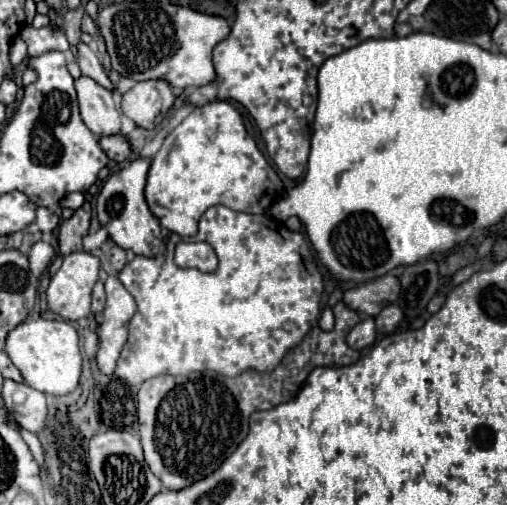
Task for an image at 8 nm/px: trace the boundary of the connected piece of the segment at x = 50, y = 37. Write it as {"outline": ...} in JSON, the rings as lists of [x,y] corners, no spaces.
{"outline":[[[25,26],[21,30],[21,40],[27,44],[27,56],[41,56],[49,50],[59,50],[59,52],[67,52],[69,50],[69,42],[65,38],[65,34],[57,28],[45,26],[45,28],[33,28],[33,26]]]}

